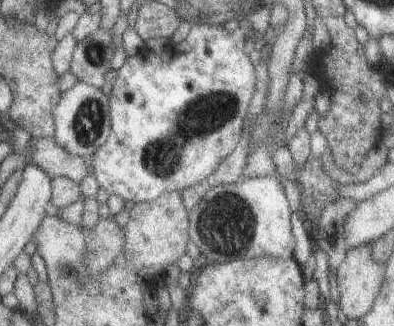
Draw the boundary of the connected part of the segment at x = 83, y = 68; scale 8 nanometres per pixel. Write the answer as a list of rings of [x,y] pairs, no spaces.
[[[97,28],[75,44],[70,57],[68,70],[77,82],[96,87],[101,90],[103,75],[108,70],[109,60],[113,55],[111,45],[111,29]]]

